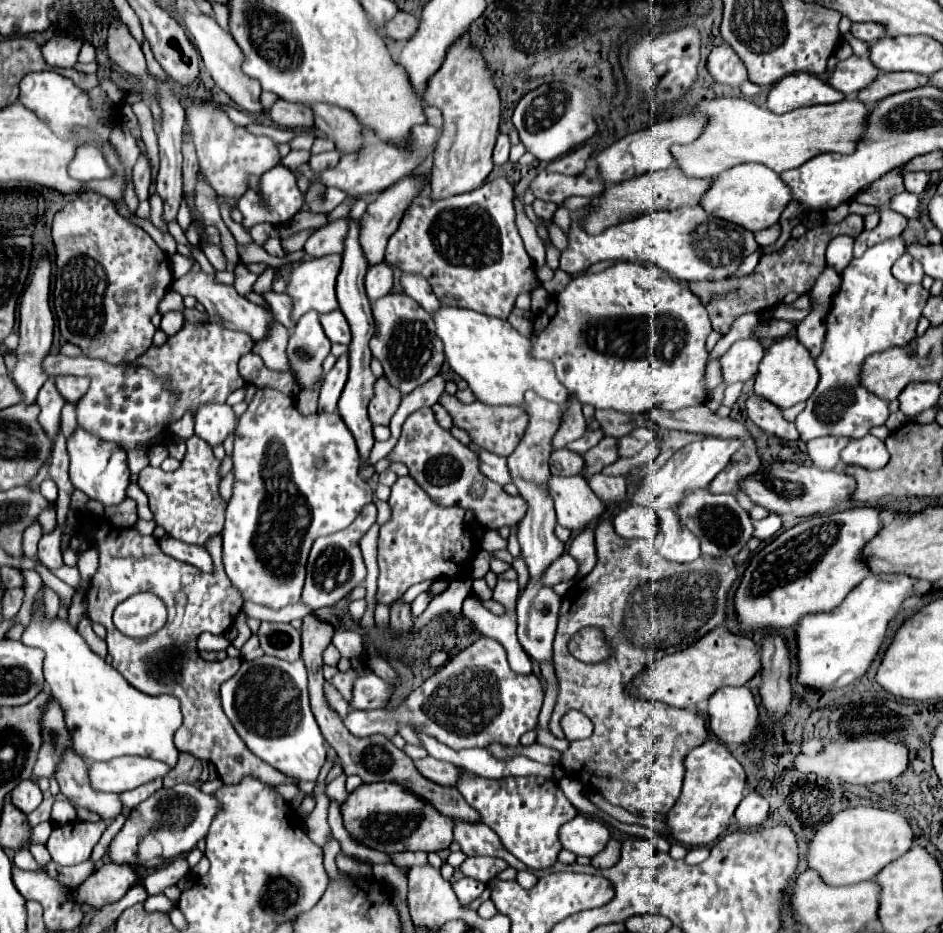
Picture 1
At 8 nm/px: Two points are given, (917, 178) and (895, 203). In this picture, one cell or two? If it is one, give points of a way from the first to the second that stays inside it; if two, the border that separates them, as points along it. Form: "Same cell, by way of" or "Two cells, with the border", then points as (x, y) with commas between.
Two cells, with the border (905, 190), (908, 190), (910, 193), (920, 195)

